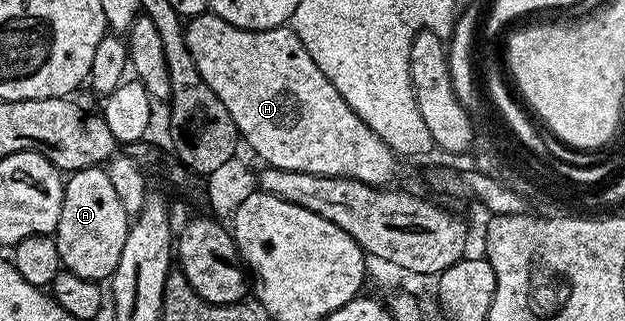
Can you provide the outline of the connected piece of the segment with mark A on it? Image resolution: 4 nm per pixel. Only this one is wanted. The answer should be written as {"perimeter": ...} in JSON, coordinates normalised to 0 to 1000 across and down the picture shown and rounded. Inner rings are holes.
{"perimeter":[[[160,514],[136,520],[112,539],[102,570],[101,660],[94,660],[88,732],[99,832],[120,860],[133,860],[154,882],[160,882],[162,866],[179,869],[190,798],[197,798],[197,757],[203,751],[210,673],[184,601],[173,526]]]}

